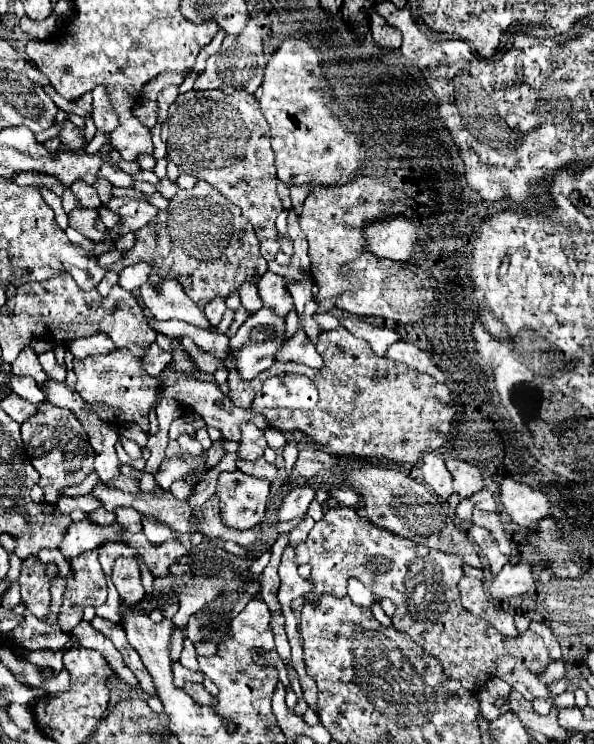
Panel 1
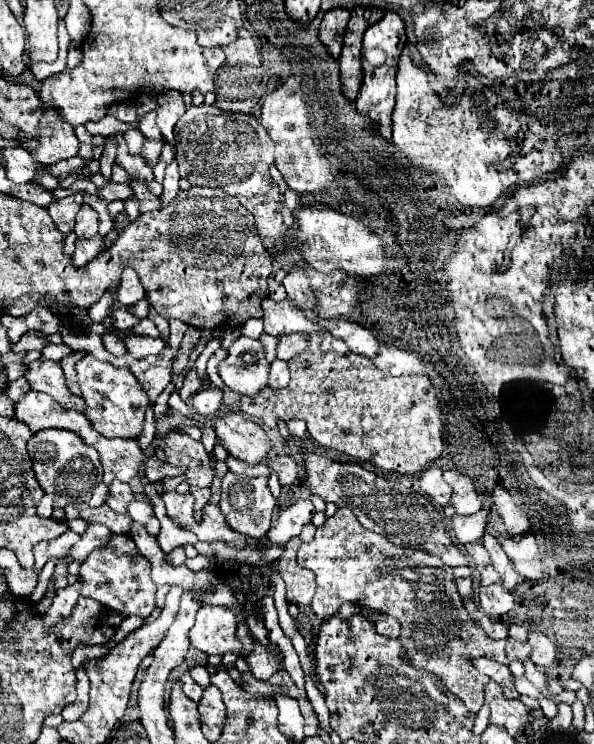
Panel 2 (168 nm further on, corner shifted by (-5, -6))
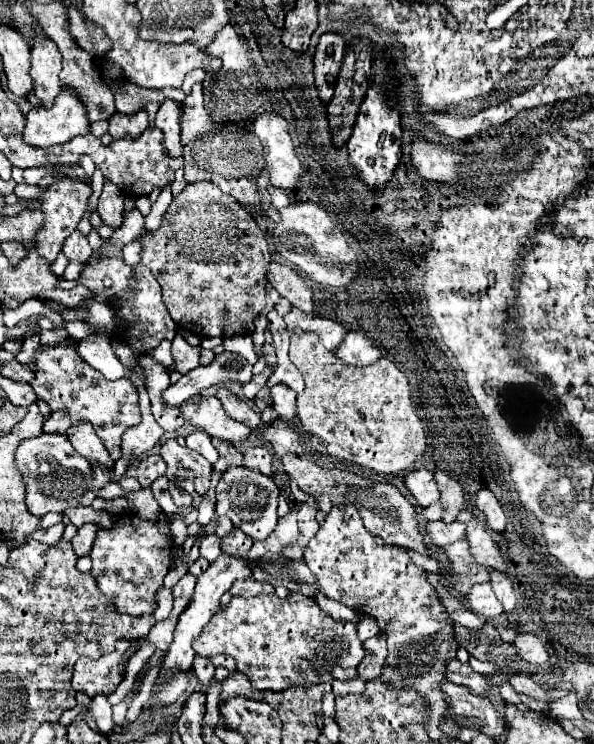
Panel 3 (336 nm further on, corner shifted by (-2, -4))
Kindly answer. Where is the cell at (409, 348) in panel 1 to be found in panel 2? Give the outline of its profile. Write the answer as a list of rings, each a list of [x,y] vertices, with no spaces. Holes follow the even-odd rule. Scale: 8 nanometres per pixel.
[[[382,343],[378,355],[372,359],[372,363],[374,363],[378,369],[390,373],[390,375],[422,373],[422,371],[420,371],[420,361],[418,361],[412,353],[402,355],[398,347],[388,345],[388,343]]]

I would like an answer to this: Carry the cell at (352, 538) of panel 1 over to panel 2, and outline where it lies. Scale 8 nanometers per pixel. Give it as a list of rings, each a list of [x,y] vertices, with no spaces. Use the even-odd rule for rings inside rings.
[[[342,507],[334,517],[328,517],[324,525],[316,529],[310,543],[300,545],[298,565],[316,575],[318,589],[312,599],[316,617],[332,617],[346,601],[396,617],[402,629],[398,639],[410,665],[436,675],[446,691],[452,691],[462,699],[470,713],[478,713],[484,705],[484,687],[490,681],[470,665],[472,659],[484,657],[508,665],[510,661],[524,661],[530,655],[531,647],[526,641],[512,637],[490,639],[468,617],[452,569],[444,565],[442,559],[424,551],[398,549],[386,537],[366,531],[348,507]]]

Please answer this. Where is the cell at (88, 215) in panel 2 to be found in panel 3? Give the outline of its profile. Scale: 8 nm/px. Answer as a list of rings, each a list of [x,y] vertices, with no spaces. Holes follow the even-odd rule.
[[[73,231],[73,233],[65,239],[65,243],[63,243],[63,253],[67,255],[69,261],[87,263],[91,251],[93,251],[93,249],[89,247],[87,237],[83,237],[79,231]]]

